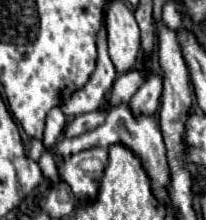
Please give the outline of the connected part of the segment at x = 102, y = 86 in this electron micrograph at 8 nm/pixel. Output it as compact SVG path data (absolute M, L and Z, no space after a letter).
M103 19L101 29L99 29L99 41L97 41L97 67L95 67L93 75L89 77L87 85L83 89L77 89L69 97L69 101L65 101L61 105L63 113L81 115L87 111L95 111L103 103L105 93L113 87L115 77L117 77L117 73L115 73L115 67L107 53L107 33L105 33L105 19Z

